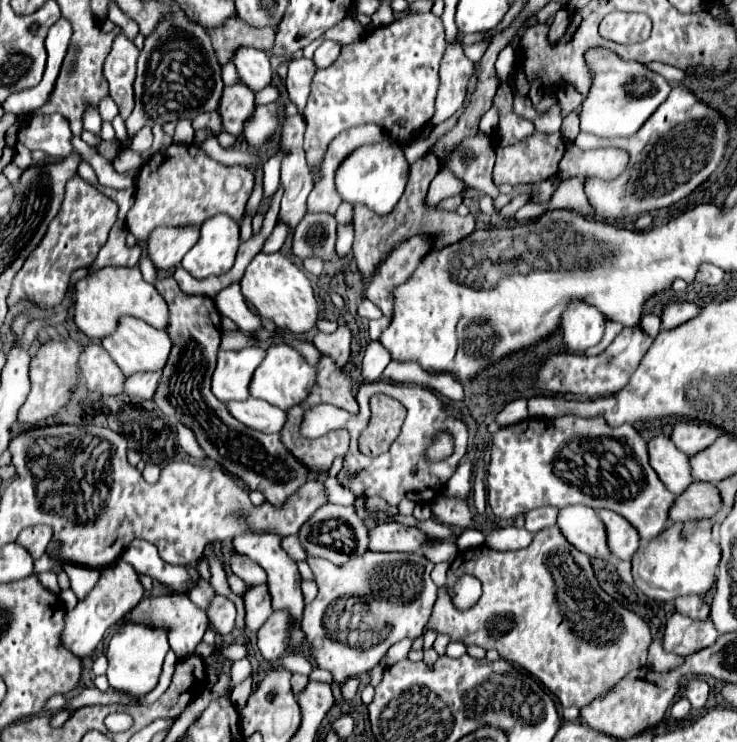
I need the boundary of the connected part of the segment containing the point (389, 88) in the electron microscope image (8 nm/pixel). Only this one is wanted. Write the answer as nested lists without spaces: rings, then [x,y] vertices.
[[[431,11],[423,15],[409,15],[397,21],[393,27],[371,29],[359,43],[343,47],[337,61],[327,69],[319,69],[313,77],[311,95],[303,111],[307,121],[305,153],[309,167],[315,167],[323,159],[327,145],[333,137],[337,137],[343,129],[361,123],[377,123],[389,133],[393,141],[397,141],[399,145],[407,145],[415,137],[415,133],[419,133],[425,127],[425,123],[433,117],[435,89],[439,87],[439,65],[445,55],[445,49],[447,43],[443,23]]]

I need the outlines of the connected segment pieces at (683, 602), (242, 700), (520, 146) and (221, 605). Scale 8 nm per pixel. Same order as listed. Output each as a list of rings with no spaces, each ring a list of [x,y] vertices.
[[[685,595],[679,597],[675,601],[675,607],[681,615],[687,615],[691,619],[699,619],[699,621],[707,621],[709,619],[709,611],[711,611],[711,603],[707,603],[703,597],[699,595]]]
[[[245,679],[241,685],[235,685],[235,687],[232,688],[231,703],[235,705],[237,711],[241,711],[241,709],[245,707],[251,691],[253,691],[253,681],[251,681],[251,679]]]
[[[539,131],[511,147],[497,147],[497,163],[493,169],[493,183],[495,185],[509,183],[513,187],[517,187],[521,183],[541,183],[557,173],[563,153],[565,153],[565,145],[563,145],[561,137],[551,137],[551,135],[545,135]]]
[[[215,597],[207,609],[207,617],[221,635],[227,635],[235,627],[235,605],[225,597]]]

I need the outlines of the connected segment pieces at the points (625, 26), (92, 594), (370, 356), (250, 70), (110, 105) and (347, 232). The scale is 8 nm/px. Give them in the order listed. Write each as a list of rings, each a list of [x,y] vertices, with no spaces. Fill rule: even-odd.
[[[609,13],[601,21],[599,33],[617,43],[639,43],[651,33],[651,19],[641,13]]]
[[[129,563],[125,565],[111,565],[99,573],[97,585],[87,593],[83,601],[77,603],[77,607],[69,613],[65,613],[65,631],[61,633],[61,641],[67,651],[71,651],[75,657],[85,659],[89,657],[99,641],[103,639],[103,633],[117,623],[125,613],[129,613],[143,597],[143,587],[139,583],[139,575]]]
[[[371,341],[363,353],[363,377],[365,377],[365,381],[381,379],[389,361],[391,361],[389,351],[385,351],[385,347],[381,347],[379,341]]]
[[[243,47],[235,53],[233,63],[239,71],[241,81],[253,89],[253,91],[261,91],[267,85],[271,85],[273,81],[273,69],[269,65],[269,57],[253,47]]]
[[[105,97],[105,99],[99,103],[99,115],[101,115],[103,121],[109,121],[109,123],[111,123],[111,121],[119,115],[117,105],[115,105],[109,97]]]
[[[337,225],[337,255],[345,257],[347,253],[351,253],[351,243],[353,243],[353,225]]]

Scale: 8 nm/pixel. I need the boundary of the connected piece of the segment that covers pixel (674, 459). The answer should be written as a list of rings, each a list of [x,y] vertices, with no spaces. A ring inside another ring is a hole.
[[[657,435],[655,439],[651,439],[649,461],[657,471],[659,479],[665,483],[665,487],[675,495],[681,495],[695,481],[691,477],[689,457],[679,451],[665,435]]]

